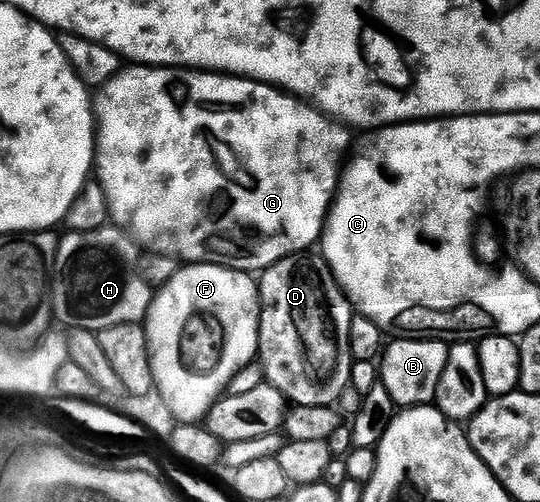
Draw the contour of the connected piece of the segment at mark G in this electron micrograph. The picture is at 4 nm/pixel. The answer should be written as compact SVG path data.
M129 65L108 79L95 95L95 179L106 195L108 218L132 236L142 248L154 247L165 255L178 255L186 264L214 263L236 271L260 273L283 257L308 252L309 246L312 243L314 246L320 240L331 202L337 192L343 160L350 150L349 135L344 130L348 131L338 120L306 100L255 79L183 67Z

